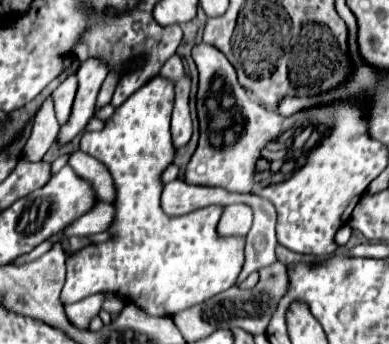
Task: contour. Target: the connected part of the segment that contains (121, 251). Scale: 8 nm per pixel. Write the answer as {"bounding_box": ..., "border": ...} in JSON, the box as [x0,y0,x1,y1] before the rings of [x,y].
{"bounding_box":[61,76,245,316],"border":[[[153,76],[153,80],[143,84],[115,110],[115,114],[107,120],[107,126],[101,132],[83,134],[81,152],[103,162],[109,168],[117,186],[117,202],[115,202],[117,220],[109,230],[115,234],[115,238],[105,244],[87,246],[85,250],[79,250],[67,258],[67,282],[61,292],[63,304],[79,302],[97,292],[121,292],[151,316],[173,316],[237,284],[235,280],[245,260],[245,238],[243,236],[223,238],[217,234],[217,222],[223,212],[219,206],[199,208],[191,214],[177,218],[167,216],[161,210],[159,198],[163,184],[159,178],[175,156],[175,148],[169,132],[173,100],[175,100],[173,82],[163,76]]]}

